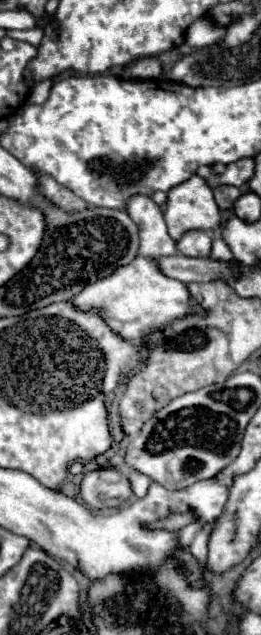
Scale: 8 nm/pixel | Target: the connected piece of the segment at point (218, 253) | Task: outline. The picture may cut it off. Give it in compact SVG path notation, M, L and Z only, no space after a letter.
M214 238L210 258L212 258L212 260L218 260L218 262L230 262L230 260L232 260L232 252L230 252L230 248L224 244L222 238Z

